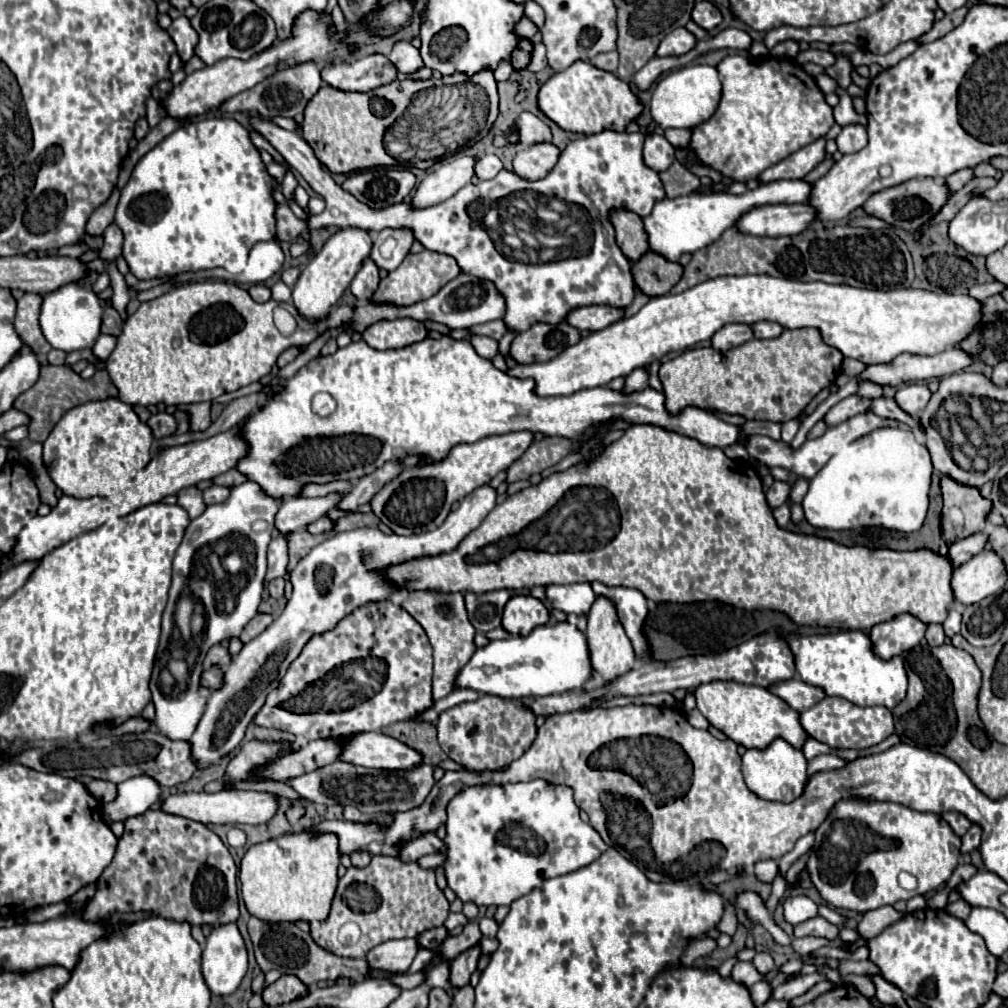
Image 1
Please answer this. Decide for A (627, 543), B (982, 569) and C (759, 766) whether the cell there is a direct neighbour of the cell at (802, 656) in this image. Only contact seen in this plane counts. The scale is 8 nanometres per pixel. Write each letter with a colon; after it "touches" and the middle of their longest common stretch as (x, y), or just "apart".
A: touches (854, 629)
B: apart
C: apart

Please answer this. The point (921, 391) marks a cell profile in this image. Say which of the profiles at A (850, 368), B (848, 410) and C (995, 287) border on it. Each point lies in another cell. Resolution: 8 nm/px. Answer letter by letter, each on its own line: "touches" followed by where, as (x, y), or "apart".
A: apart
B: apart
C: apart

